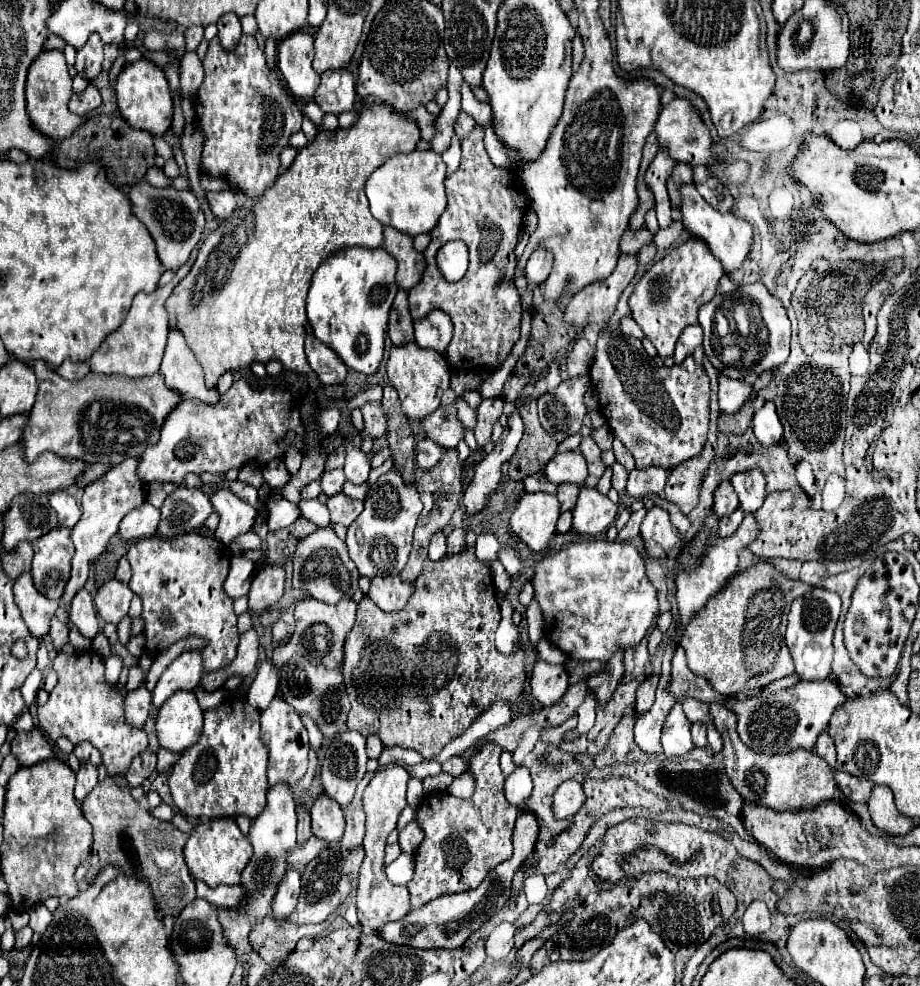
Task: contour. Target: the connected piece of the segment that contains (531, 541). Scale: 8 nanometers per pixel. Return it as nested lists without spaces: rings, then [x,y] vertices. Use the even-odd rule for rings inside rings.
[[[526,493],[510,517],[510,527],[532,551],[542,551],[556,533],[558,515],[556,495]]]

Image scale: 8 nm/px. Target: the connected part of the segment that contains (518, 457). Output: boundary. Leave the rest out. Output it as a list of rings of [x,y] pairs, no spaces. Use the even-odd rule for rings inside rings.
[[[530,399],[520,403],[520,417],[524,421],[524,435],[510,459],[510,479],[522,481],[526,475],[538,473],[546,467],[546,463],[556,455],[558,441],[552,439],[540,425],[536,415],[536,401]]]

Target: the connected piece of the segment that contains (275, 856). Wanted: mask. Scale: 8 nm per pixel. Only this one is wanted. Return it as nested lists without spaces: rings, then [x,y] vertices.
[[[276,783],[268,791],[268,805],[266,809],[252,821],[248,839],[254,847],[254,855],[246,869],[242,871],[242,885],[246,889],[244,895],[244,907],[238,907],[240,911],[246,911],[250,917],[250,923],[256,923],[256,919],[264,919],[264,915],[272,913],[270,905],[276,895],[276,887],[280,879],[284,877],[284,871],[288,869],[286,851],[294,849],[296,845],[296,811],[294,811],[294,793],[288,783]]]

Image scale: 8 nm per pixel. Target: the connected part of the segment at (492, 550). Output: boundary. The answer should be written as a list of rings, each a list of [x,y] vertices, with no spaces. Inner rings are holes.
[[[482,533],[478,535],[476,539],[476,557],[482,561],[482,563],[492,563],[496,559],[496,553],[498,553],[498,539],[492,535],[492,533]]]

